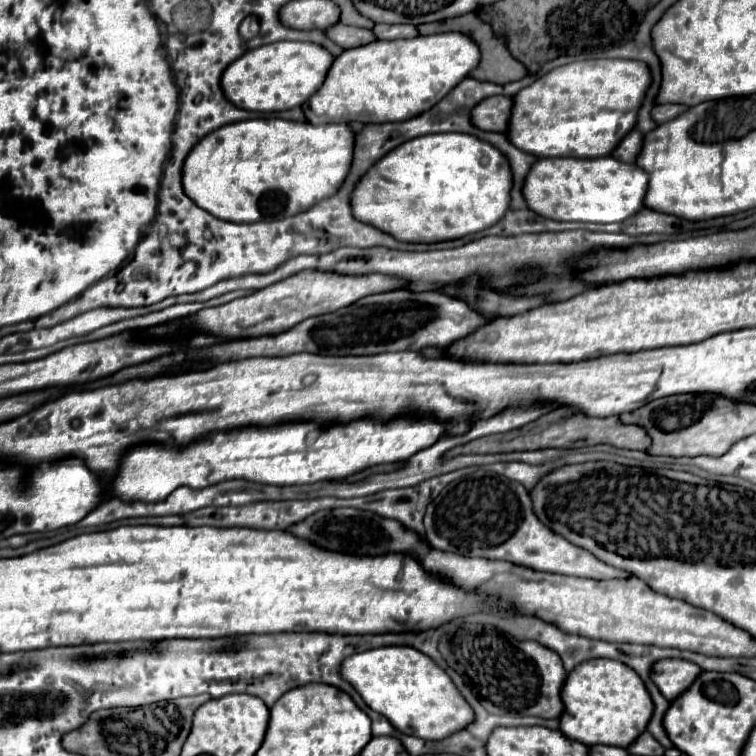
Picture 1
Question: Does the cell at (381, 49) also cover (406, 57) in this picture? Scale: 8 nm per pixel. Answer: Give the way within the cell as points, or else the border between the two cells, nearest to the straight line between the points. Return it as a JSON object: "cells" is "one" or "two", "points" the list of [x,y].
{"cells":"one","points":[[394,50]]}

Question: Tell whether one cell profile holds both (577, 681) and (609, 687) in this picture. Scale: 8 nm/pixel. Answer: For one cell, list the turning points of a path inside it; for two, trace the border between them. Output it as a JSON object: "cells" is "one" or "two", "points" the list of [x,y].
{"cells":"one","points":[[577,687],[588,694],[595,690]]}

